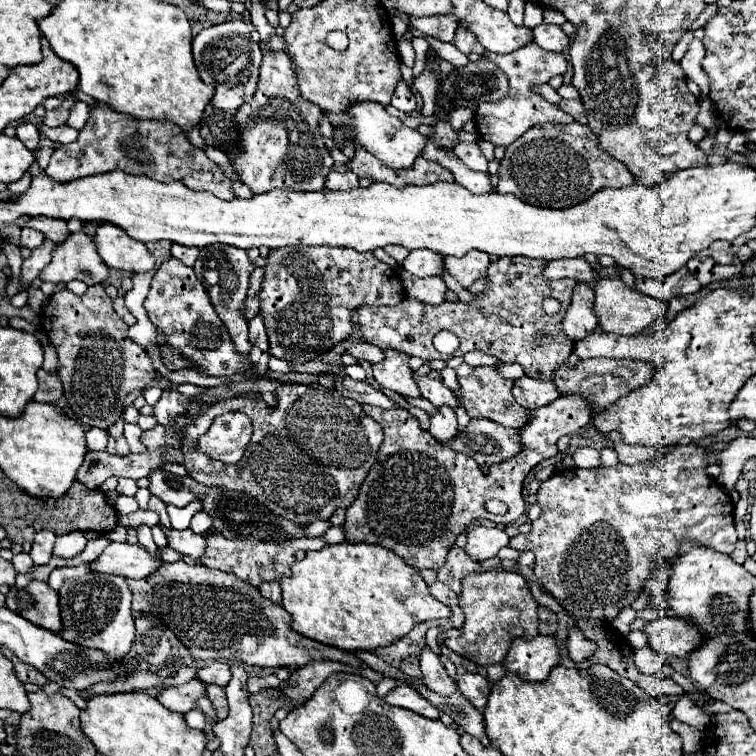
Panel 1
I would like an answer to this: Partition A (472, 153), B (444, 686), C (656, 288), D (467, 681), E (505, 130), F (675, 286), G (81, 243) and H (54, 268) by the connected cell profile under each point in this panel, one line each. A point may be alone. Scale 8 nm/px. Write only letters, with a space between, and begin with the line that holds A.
A
B
C F
D
E
G H

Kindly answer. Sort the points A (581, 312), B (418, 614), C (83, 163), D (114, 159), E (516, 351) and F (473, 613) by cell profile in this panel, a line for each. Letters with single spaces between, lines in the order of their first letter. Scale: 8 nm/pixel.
A
B
C D
E
F

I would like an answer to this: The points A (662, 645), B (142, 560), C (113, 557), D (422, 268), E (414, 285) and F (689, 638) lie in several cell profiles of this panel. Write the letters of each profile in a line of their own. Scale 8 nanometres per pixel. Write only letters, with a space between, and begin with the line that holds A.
A F
B C
D
E

